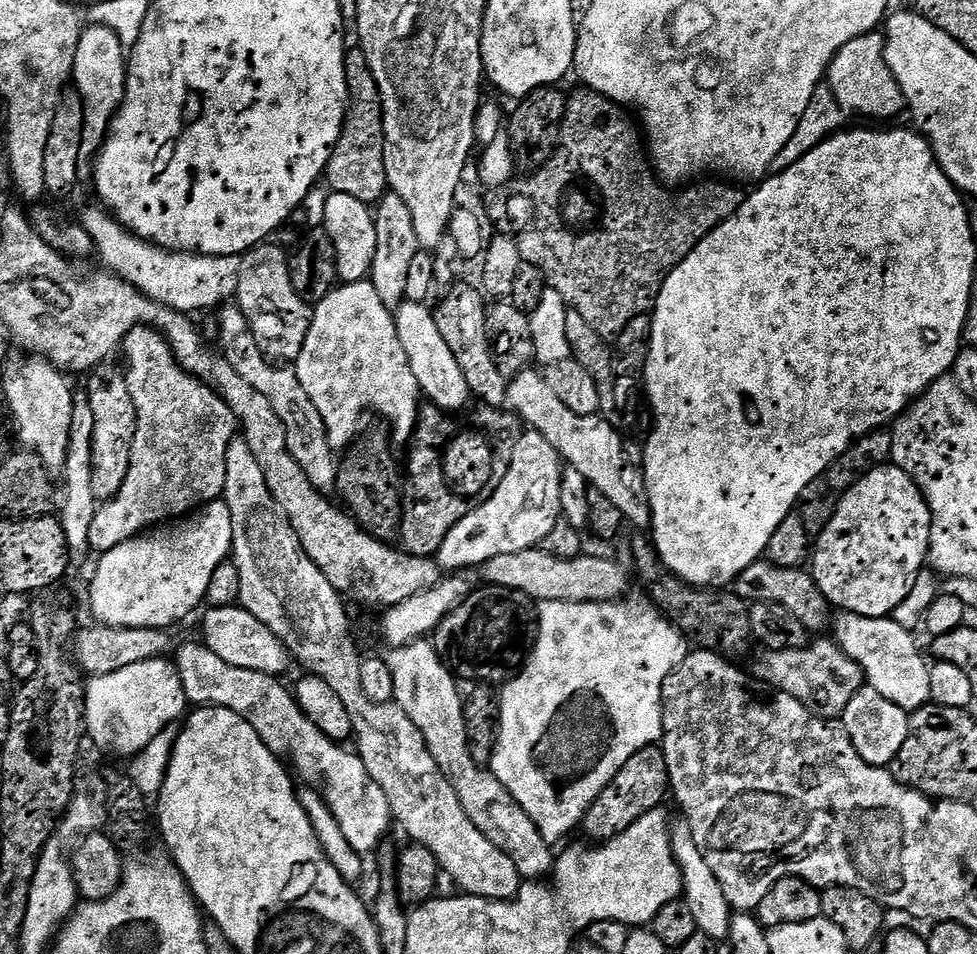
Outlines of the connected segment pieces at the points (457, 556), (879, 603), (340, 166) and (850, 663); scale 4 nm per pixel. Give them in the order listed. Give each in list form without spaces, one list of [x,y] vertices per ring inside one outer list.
[[[525,431],[520,439],[511,445],[512,461],[504,477],[491,489],[483,502],[477,503],[436,551],[435,561],[448,574],[456,574],[459,568],[479,569],[490,558],[498,554],[518,554],[527,548],[543,545],[546,534],[561,523],[560,503],[562,502],[562,474],[565,465],[560,455],[542,438],[542,434]]]
[[[889,462],[865,472],[849,488],[843,489],[836,502],[834,518],[830,518],[830,526],[815,537],[810,571],[818,590],[828,599],[829,605],[833,609],[840,608],[836,610],[841,613],[853,612],[866,618],[891,617],[896,608],[906,602],[906,594],[910,594],[914,582],[925,571],[931,525],[928,500],[906,470]]]
[[[352,46],[344,53],[346,82],[348,83],[348,112],[344,116],[342,134],[332,151],[328,163],[326,184],[338,194],[350,194],[358,202],[369,206],[375,205],[389,191],[384,165],[384,111],[378,82],[366,62],[366,54],[358,47]]]
[[[816,638],[806,648],[783,648],[781,652],[761,651],[761,656],[752,664],[752,672],[760,680],[773,684],[773,689],[786,693],[788,698],[798,698],[816,716],[825,718],[843,717],[850,698],[865,687],[864,671],[858,662],[846,655],[835,639]]]

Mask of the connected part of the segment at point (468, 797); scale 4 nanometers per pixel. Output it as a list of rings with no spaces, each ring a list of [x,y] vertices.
[[[421,638],[393,647],[389,652],[392,653],[387,653],[386,659],[394,677],[394,702],[404,711],[406,718],[418,726],[430,754],[434,754],[434,762],[438,762],[438,770],[442,770],[450,786],[454,786],[454,794],[458,794],[466,818],[470,818],[470,822],[474,822],[474,826],[478,826],[494,846],[510,857],[522,878],[547,877],[554,867],[553,849],[544,841],[538,826],[530,814],[522,810],[510,790],[506,790],[506,786],[502,786],[485,765],[474,762],[466,738],[465,697],[462,692],[460,696],[461,685],[452,669],[440,661],[435,643]]]

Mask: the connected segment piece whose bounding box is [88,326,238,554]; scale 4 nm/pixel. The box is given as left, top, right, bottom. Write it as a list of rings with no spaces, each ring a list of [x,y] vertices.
[[[141,326],[130,330],[124,340],[122,353],[128,359],[126,379],[132,401],[136,407],[136,433],[130,450],[130,470],[122,490],[112,500],[97,507],[96,517],[90,526],[89,549],[103,554],[114,550],[122,542],[134,539],[145,530],[165,522],[175,521],[204,507],[212,500],[223,497],[226,486],[226,452],[238,436],[238,421],[221,396],[208,384],[189,375],[173,358],[172,347],[154,328]]]

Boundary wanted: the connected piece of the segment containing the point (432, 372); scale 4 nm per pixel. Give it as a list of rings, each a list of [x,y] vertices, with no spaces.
[[[405,299],[399,308],[395,309],[394,319],[396,322],[396,333],[402,350],[406,350],[406,358],[410,362],[410,370],[414,370],[414,378],[418,378],[418,386],[425,397],[428,396],[435,407],[451,414],[459,408],[468,404],[468,399],[473,399],[470,386],[467,385],[466,374],[454,358],[453,351],[446,346],[441,331],[433,316],[433,309],[427,303]]]

